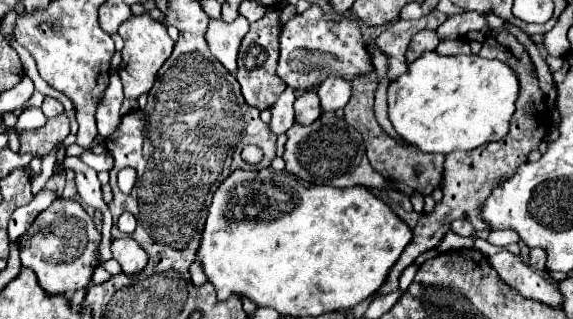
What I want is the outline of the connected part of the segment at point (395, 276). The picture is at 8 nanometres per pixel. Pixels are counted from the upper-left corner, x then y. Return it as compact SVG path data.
M491 29L487 33L487 39L485 39L481 51L479 51L479 57L499 59L501 63L509 65L515 71L517 79L519 79L521 87L519 87L519 97L517 97L517 111L513 113L513 119L511 119L511 131L501 141L495 141L495 143L489 143L489 145L481 145L481 149L471 149L469 153L451 153L449 157L445 157L443 179L441 179L443 199L437 203L437 207L435 207L433 213L423 215L419 219L417 227L413 229L411 243L405 247L405 251L401 253L401 257L397 259L397 263L393 265L393 269L389 271L385 283L381 285L379 293L375 293L375 297L397 291L401 271L407 265L411 265L421 253L425 253L429 249L435 249L437 243L441 241L441 237L449 231L449 223L451 221L455 221L455 219L467 219L467 221L471 221L471 225L477 231L491 231L489 223L481 215L481 209L483 209L487 197L491 195L491 189L495 189L503 181L511 179L515 175L517 167L521 167L523 163L527 163L527 155L531 151L537 151L539 143L549 133L551 119L549 119L549 109L547 109L547 103L545 103L545 93L539 87L537 69L535 69L535 65L533 65L533 61L529 57L527 49L517 41L517 37L511 35L507 29L503 29L499 33Z

